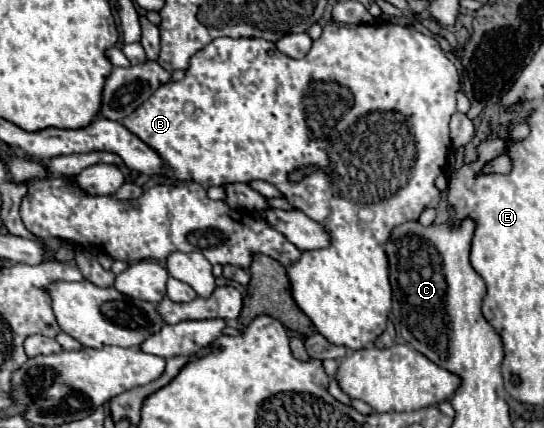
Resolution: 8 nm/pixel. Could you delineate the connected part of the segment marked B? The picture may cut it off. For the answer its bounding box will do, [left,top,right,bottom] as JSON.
[123,22,459,350]

